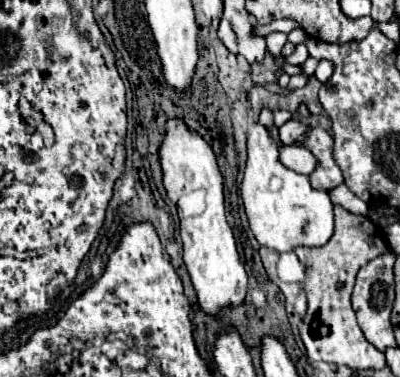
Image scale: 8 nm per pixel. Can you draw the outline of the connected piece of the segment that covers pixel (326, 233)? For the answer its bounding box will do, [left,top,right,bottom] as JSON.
[241,124,333,252]

